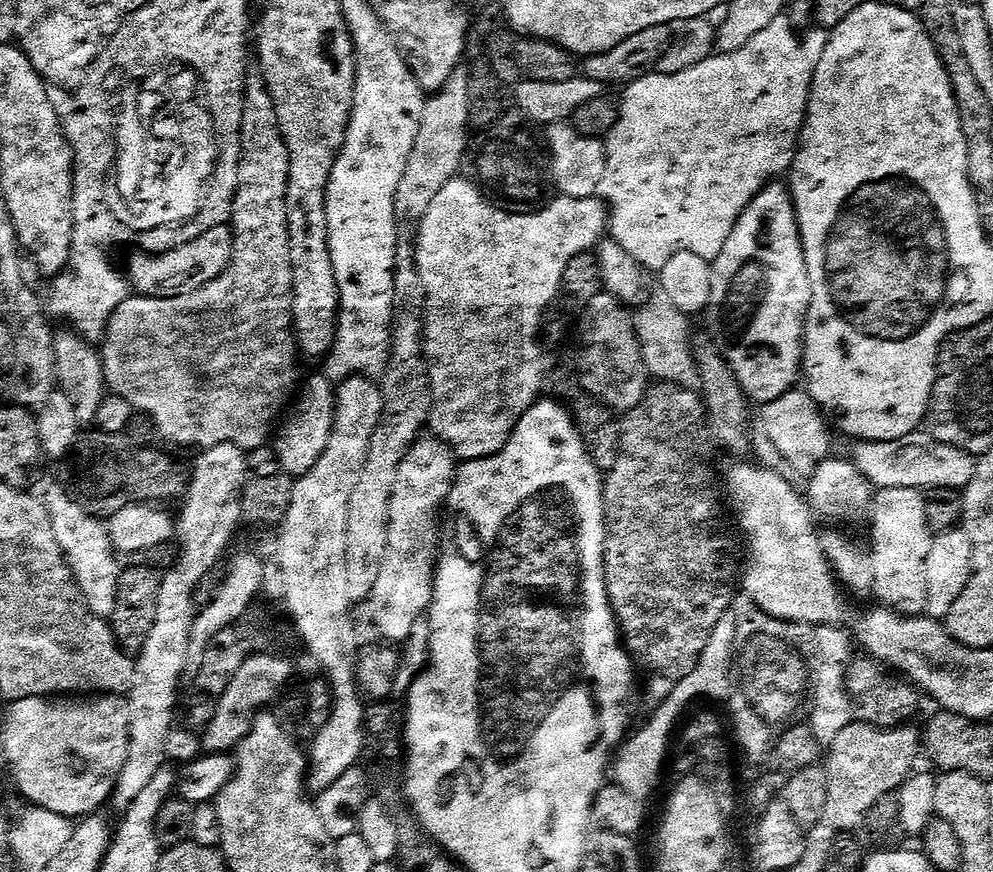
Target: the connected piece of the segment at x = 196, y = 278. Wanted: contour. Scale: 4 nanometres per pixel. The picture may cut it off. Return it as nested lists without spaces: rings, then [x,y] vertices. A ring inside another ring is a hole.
[[[213,224],[206,234],[194,238],[194,242],[186,242],[186,246],[159,254],[137,251],[136,257],[126,267],[126,279],[141,296],[174,298],[190,294],[190,290],[198,290],[206,286],[206,282],[214,282],[214,278],[218,278],[232,265],[233,254],[234,234],[231,227],[228,224]]]

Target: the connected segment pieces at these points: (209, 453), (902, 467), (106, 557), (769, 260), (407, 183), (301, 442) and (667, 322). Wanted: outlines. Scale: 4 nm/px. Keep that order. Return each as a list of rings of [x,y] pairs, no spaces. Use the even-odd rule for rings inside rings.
[[[219,444],[213,448],[205,448],[199,453],[196,460],[196,469],[193,467],[188,481],[188,490],[183,497],[184,509],[180,512],[180,520],[175,521],[174,532],[180,536],[180,557],[176,565],[160,577],[158,590],[158,618],[154,618],[154,627],[150,630],[150,638],[146,638],[146,646],[135,657],[134,686],[127,692],[128,717],[130,718],[130,742],[126,754],[126,766],[122,766],[122,774],[116,783],[116,791],[110,797],[111,807],[126,810],[142,794],[142,790],[154,778],[154,774],[166,764],[166,738],[172,732],[174,721],[172,711],[176,708],[176,691],[180,688],[180,679],[184,676],[184,667],[190,657],[190,634],[192,624],[196,621],[198,607],[195,602],[195,588],[207,572],[213,571],[216,563],[224,556],[224,551],[232,542],[236,534],[236,527],[242,524],[244,507],[242,494],[244,483],[248,477],[248,457],[245,449],[237,444]]]
[[[917,430],[906,434],[906,438],[894,438],[890,442],[870,442],[858,440],[851,445],[850,459],[857,470],[868,479],[873,489],[882,488],[919,488],[931,490],[933,488],[955,488],[962,490],[974,478],[977,457],[971,452],[963,452],[954,446],[946,446],[946,442],[938,442],[927,430]]]
[[[56,486],[48,493],[43,493],[42,499],[50,526],[54,526],[54,538],[58,538],[58,546],[68,559],[68,569],[84,595],[88,609],[96,616],[110,618],[114,614],[114,606],[118,598],[118,578],[122,571],[119,564],[116,547],[112,545],[112,537],[108,535],[108,525],[99,516],[92,516],[74,498],[70,498],[63,486]]]
[[[769,182],[736,219],[722,254],[711,261],[712,281],[706,319],[711,340],[720,349],[741,384],[744,395],[753,405],[763,406],[782,398],[797,387],[804,359],[804,322],[808,319],[812,287],[804,257],[800,227],[792,193],[780,182]]]
[[[457,70],[446,82],[446,86],[442,86],[439,92],[427,97],[420,119],[418,138],[414,142],[406,174],[402,174],[402,182],[398,182],[398,194],[394,198],[396,218],[401,225],[415,225],[419,222],[426,214],[426,210],[430,210],[430,202],[434,202],[438,190],[442,190],[446,182],[457,179],[469,143],[468,73]]]
[[[323,374],[312,376],[305,384],[303,381],[302,387],[291,405],[292,413],[290,413],[290,408],[287,415],[283,417],[274,436],[274,451],[276,457],[282,462],[282,466],[293,478],[306,475],[314,466],[314,462],[318,462],[318,458],[322,458],[322,450],[326,450],[326,442],[330,442],[332,423],[336,417],[336,394],[337,389],[327,376]]]
[[[658,298],[649,304],[641,303],[635,309],[634,323],[649,377],[681,386],[692,386],[697,383],[696,358],[693,352],[694,332],[688,329],[689,317],[682,315],[668,299]]]

